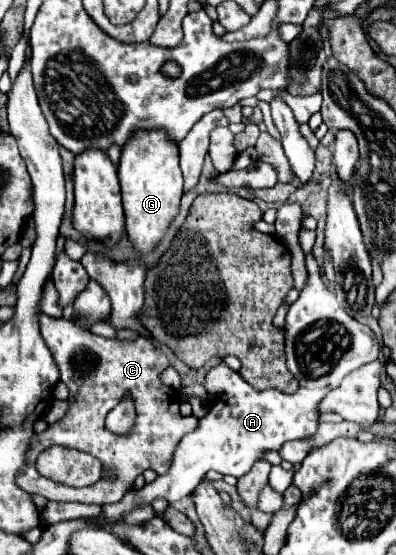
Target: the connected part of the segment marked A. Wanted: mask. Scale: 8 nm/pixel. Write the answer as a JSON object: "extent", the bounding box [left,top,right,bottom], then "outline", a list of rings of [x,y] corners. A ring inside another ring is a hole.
{"extent":[101,255,379,523],"outline":[[[305,255],[309,269],[309,283],[301,291],[299,299],[289,307],[285,319],[285,355],[293,357],[293,375],[299,379],[299,391],[285,395],[277,389],[257,391],[237,371],[227,365],[215,365],[205,379],[205,389],[213,395],[209,401],[209,413],[199,421],[199,429],[187,433],[177,445],[173,465],[167,475],[159,475],[153,483],[145,483],[141,489],[131,489],[119,503],[103,505],[101,521],[119,523],[125,513],[135,507],[151,505],[155,499],[179,501],[191,493],[207,471],[219,471],[221,475],[241,477],[251,469],[255,459],[261,459],[265,449],[279,449],[285,441],[301,439],[317,431],[315,405],[335,387],[341,385],[353,369],[371,363],[379,357],[379,339],[375,333],[347,315],[331,289],[319,275],[319,265],[313,255]]]}

